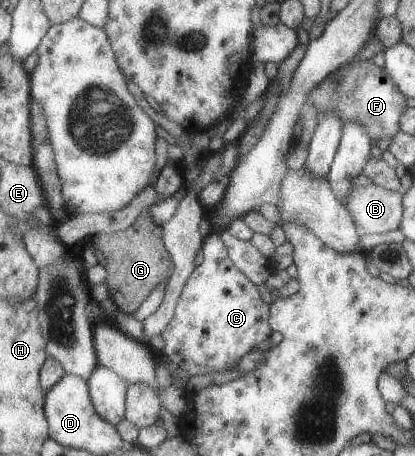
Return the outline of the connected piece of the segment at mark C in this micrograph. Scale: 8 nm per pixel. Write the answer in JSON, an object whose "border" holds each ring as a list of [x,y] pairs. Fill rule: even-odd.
{"border":[[[211,229],[203,239],[201,247],[202,261],[193,268],[182,287],[181,295],[173,310],[173,319],[169,320],[167,327],[161,332],[160,337],[164,345],[158,353],[173,365],[187,371],[190,376],[229,369],[231,365],[235,365],[237,359],[253,350],[255,345],[269,339],[272,333],[269,329],[269,305],[261,300],[256,285],[233,265],[223,241],[219,239],[218,232]]]}

